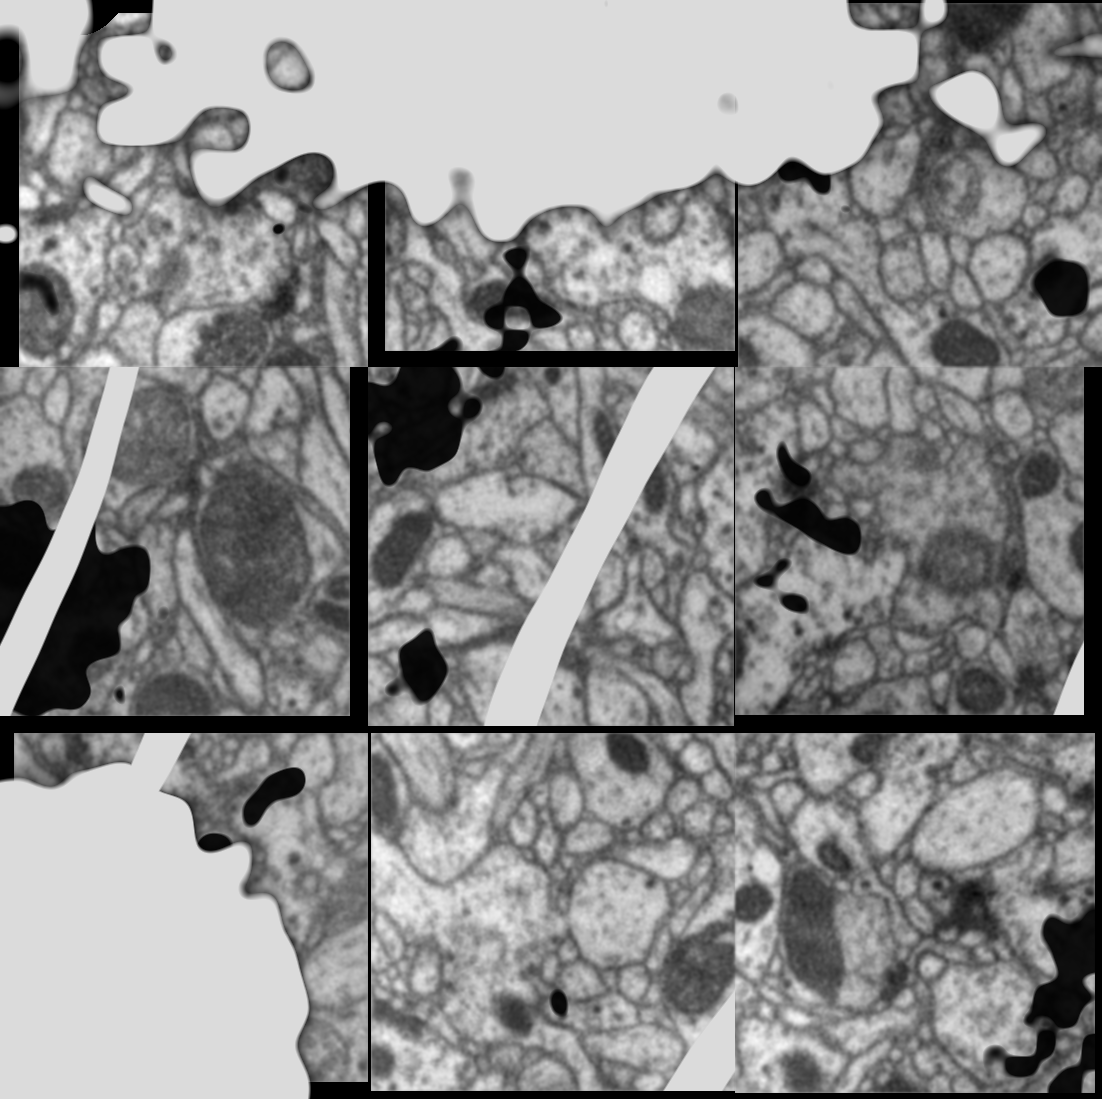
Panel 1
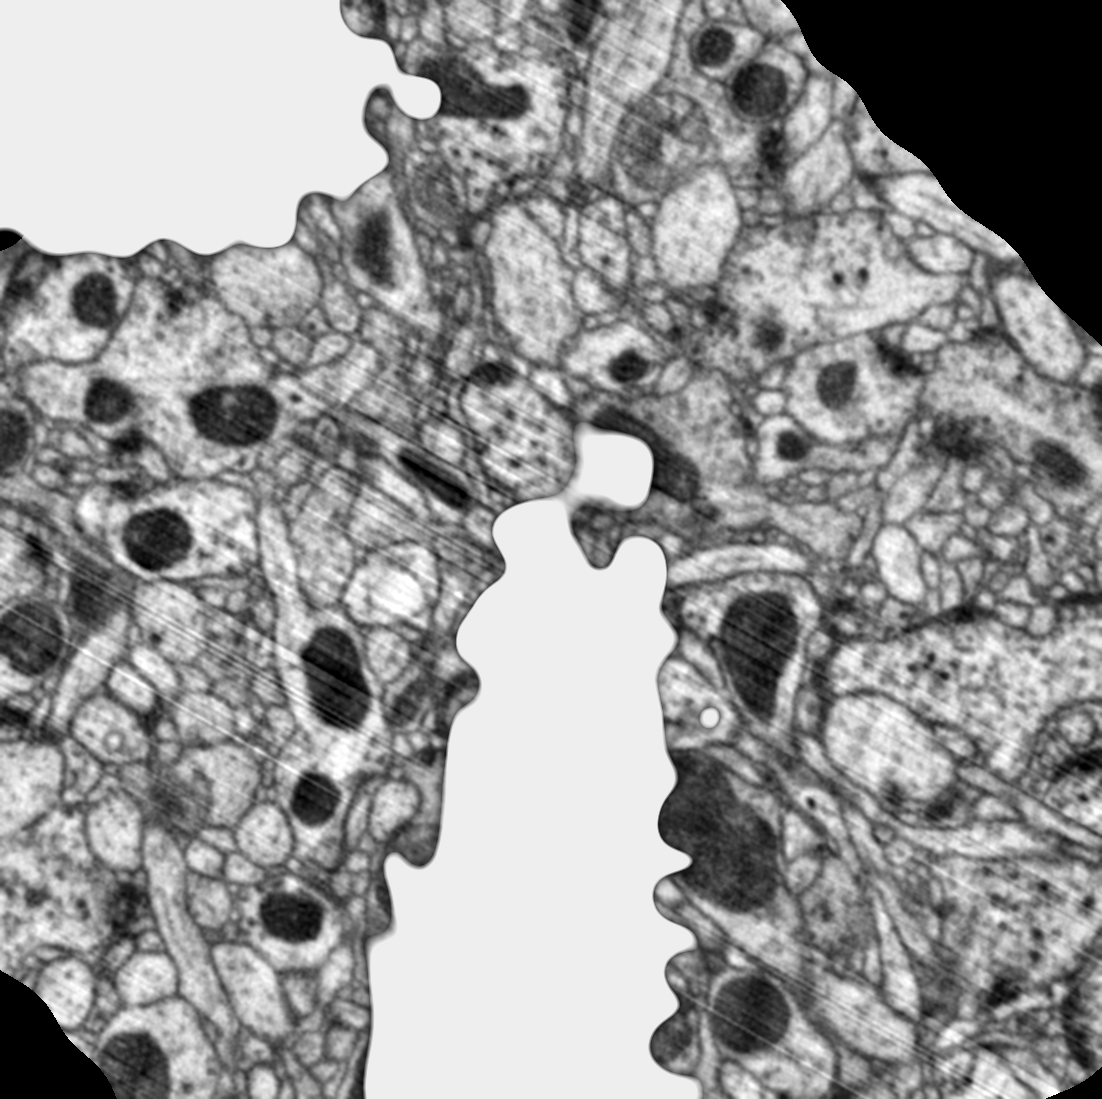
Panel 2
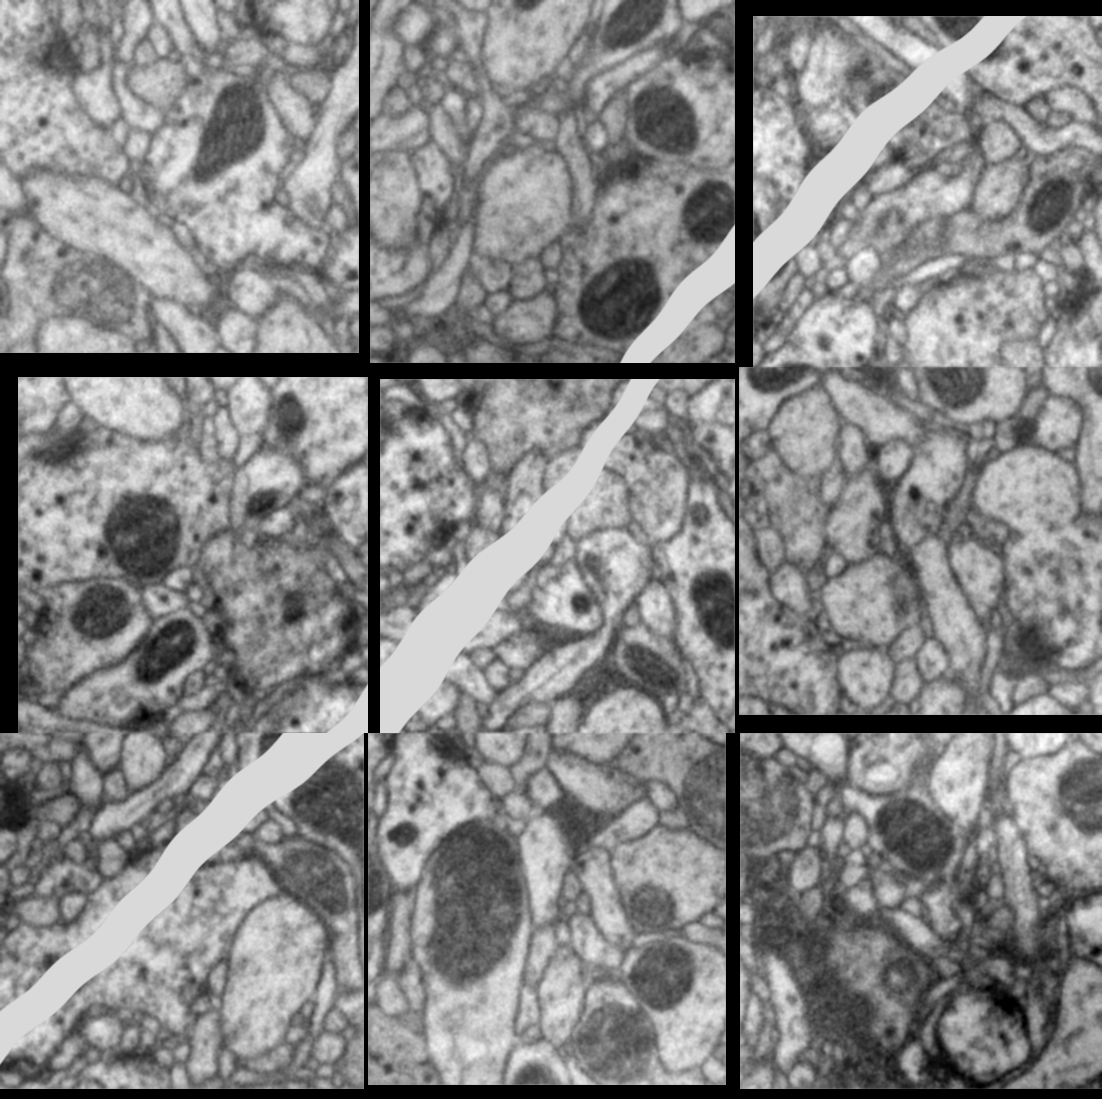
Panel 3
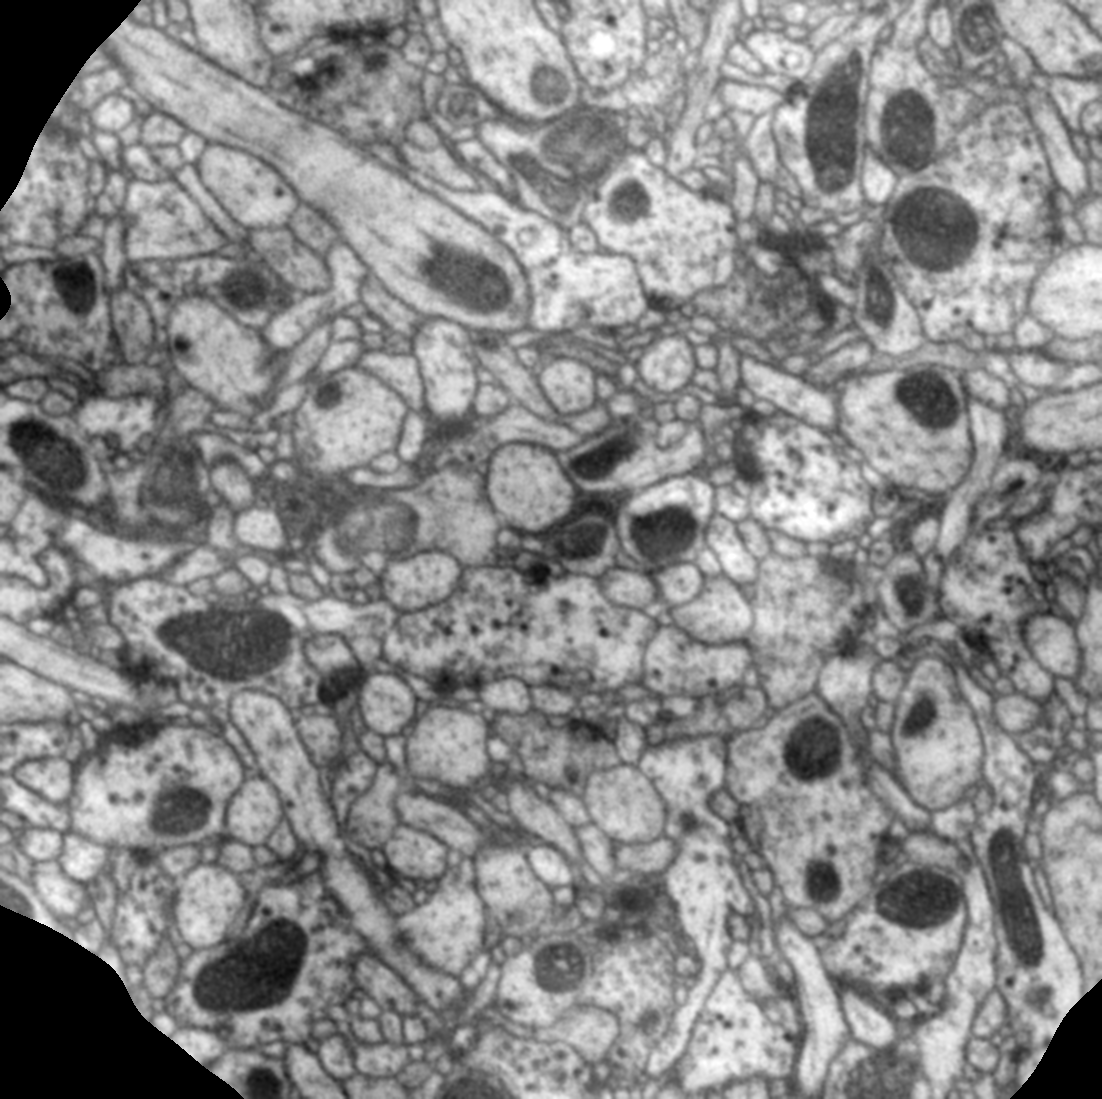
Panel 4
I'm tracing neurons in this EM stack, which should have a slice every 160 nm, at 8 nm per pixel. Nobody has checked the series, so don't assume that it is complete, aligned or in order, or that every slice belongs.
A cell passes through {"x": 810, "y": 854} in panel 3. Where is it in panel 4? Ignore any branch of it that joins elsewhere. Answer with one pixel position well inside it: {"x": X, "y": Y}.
{"x": 261, "y": 527}

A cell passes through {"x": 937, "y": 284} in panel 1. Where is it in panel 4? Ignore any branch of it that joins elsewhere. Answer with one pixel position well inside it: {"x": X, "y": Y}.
{"x": 357, "y": 772}

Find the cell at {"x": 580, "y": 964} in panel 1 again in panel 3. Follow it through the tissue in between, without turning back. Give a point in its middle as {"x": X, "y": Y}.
{"x": 529, "y": 278}

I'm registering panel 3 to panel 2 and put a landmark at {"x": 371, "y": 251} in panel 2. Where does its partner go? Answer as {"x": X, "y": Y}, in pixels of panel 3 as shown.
{"x": 419, "y": 238}

